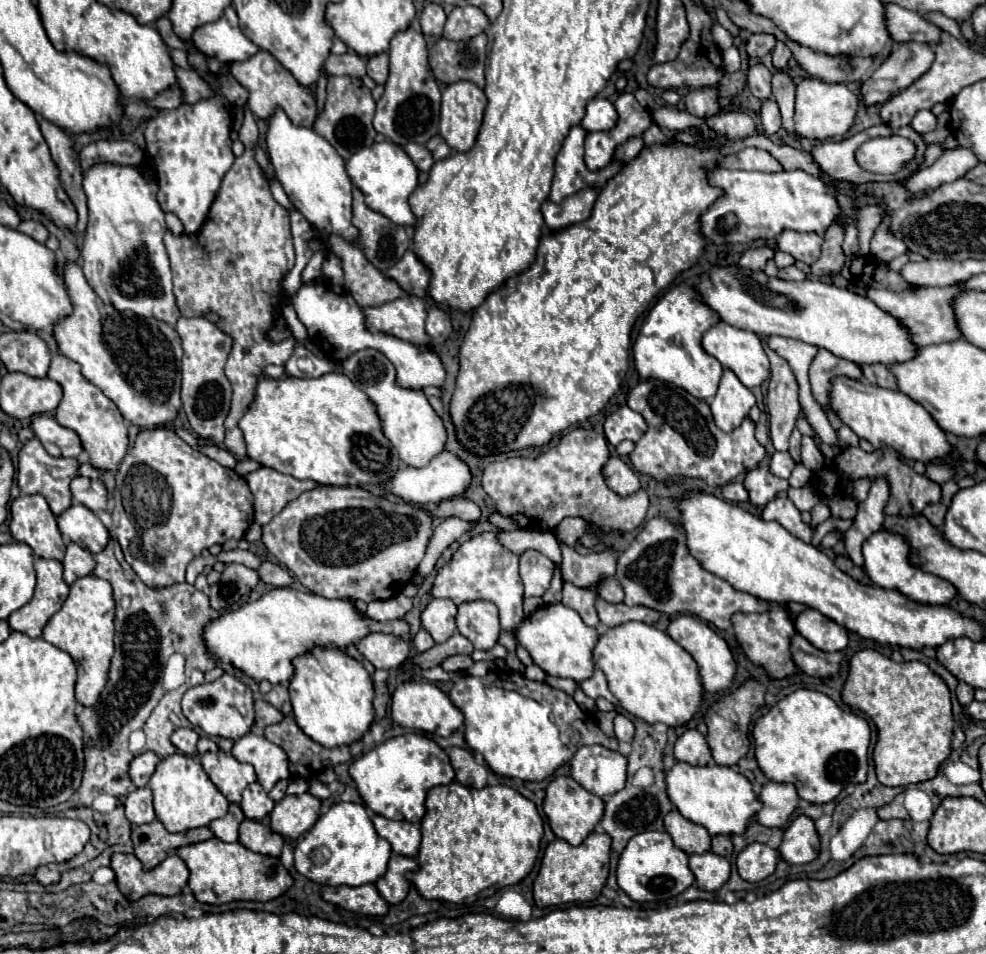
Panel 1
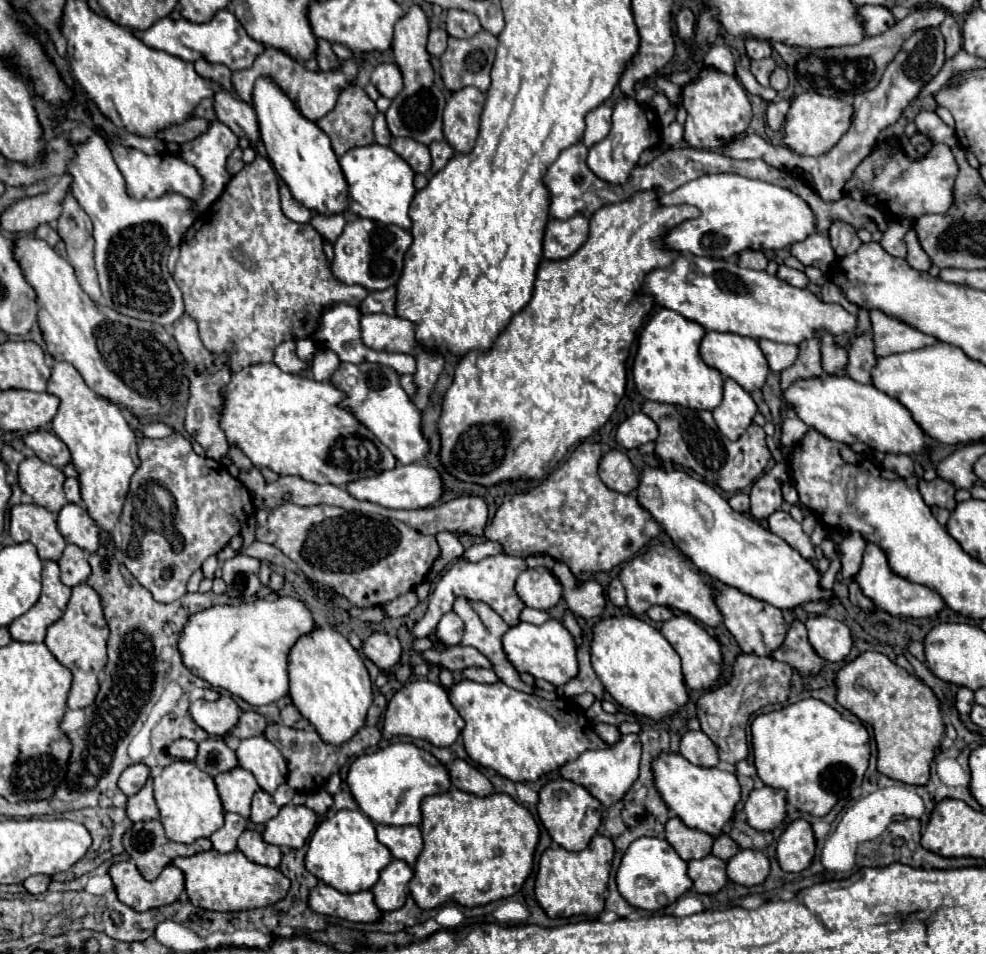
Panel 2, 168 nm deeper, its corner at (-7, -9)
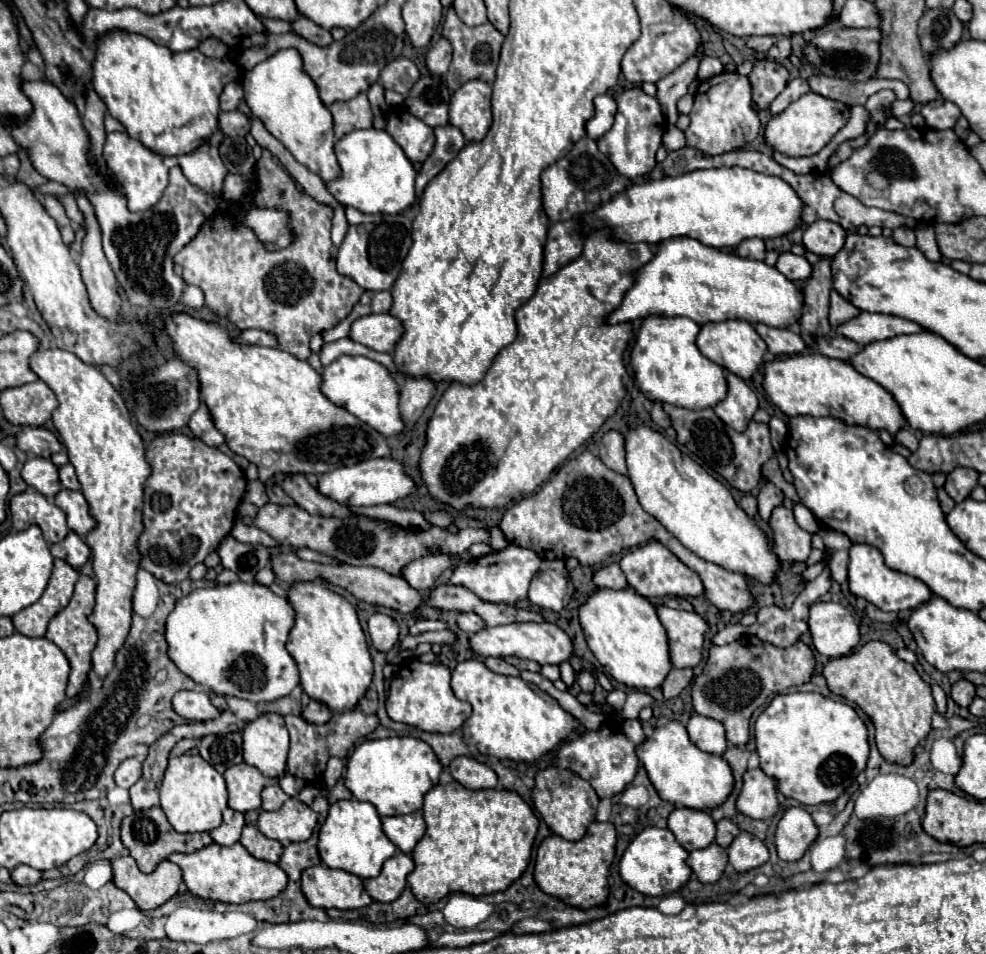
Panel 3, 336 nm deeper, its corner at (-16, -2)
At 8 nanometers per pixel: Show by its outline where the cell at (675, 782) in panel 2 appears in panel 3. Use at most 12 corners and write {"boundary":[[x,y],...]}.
{"boundary":[[680,721],[636,747],[660,799],[710,811],[734,777]]}

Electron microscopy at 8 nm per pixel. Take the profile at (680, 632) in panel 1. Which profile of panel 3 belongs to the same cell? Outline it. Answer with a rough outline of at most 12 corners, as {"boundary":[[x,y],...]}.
{"boundary":[[656,605],[668,635],[670,663],[702,661],[706,621]]}

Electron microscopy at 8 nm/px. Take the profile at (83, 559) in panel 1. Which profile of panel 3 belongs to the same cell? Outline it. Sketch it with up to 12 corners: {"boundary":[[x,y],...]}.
{"boundary":[[72,531],[50,553],[80,569],[90,559],[90,547]]}

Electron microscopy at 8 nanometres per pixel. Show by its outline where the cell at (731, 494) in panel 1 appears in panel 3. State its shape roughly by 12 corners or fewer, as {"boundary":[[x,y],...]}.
{"boundary":[[744,495],[738,503],[744,513],[756,517],[756,497]]}

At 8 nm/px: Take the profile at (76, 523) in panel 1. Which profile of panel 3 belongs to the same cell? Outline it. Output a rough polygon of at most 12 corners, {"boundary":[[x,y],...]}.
{"boundary":[[60,489],[54,503],[68,529],[84,537],[94,521],[80,491]]}

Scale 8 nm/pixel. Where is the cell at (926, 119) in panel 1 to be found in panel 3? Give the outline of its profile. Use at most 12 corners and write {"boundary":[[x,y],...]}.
{"boundary":[[938,97],[922,105],[930,129],[952,129],[962,113]]}

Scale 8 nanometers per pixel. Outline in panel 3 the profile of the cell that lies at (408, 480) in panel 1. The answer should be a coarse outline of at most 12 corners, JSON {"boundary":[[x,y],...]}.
{"boundary":[[382,457],[318,477],[342,505],[394,503],[414,493],[402,463]]}

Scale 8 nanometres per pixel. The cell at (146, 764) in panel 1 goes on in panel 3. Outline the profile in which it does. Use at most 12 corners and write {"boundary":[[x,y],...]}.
{"boundary":[[124,759],[114,773],[116,785],[130,789],[140,779],[136,759]]}

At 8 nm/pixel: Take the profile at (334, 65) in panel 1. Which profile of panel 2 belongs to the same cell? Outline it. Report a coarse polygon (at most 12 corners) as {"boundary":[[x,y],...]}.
{"boundary":[[319,40],[317,62],[323,72],[339,70],[343,60],[335,56],[327,40]]}

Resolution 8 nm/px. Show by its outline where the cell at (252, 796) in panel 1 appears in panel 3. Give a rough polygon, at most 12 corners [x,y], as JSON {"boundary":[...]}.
{"boundary":[[280,785],[262,791],[262,809],[280,809],[288,795]]}

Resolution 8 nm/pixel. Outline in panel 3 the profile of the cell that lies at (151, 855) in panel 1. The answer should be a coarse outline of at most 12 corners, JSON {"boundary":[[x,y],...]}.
{"boundary":[[160,807],[124,817],[120,839],[142,873],[212,843],[176,833]]}

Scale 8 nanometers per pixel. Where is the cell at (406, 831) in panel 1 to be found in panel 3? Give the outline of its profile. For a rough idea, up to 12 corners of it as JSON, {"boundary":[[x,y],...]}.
{"boundary":[[420,811],[382,817],[388,839],[410,853],[426,831]]}

